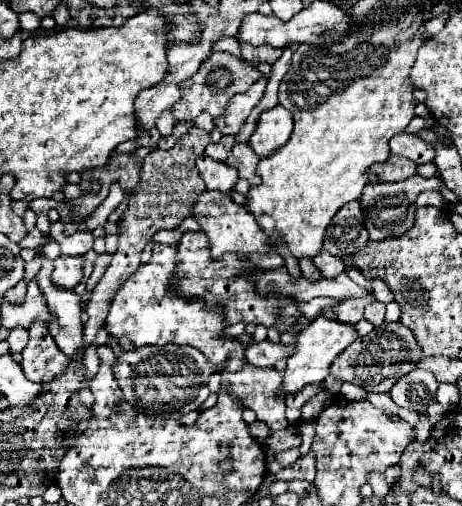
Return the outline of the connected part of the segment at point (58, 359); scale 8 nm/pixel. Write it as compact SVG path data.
M38 321L30 325L30 341L24 349L24 373L30 381L46 383L48 379L54 379L64 367L68 367L70 357L56 347L56 341L48 333L46 323Z

